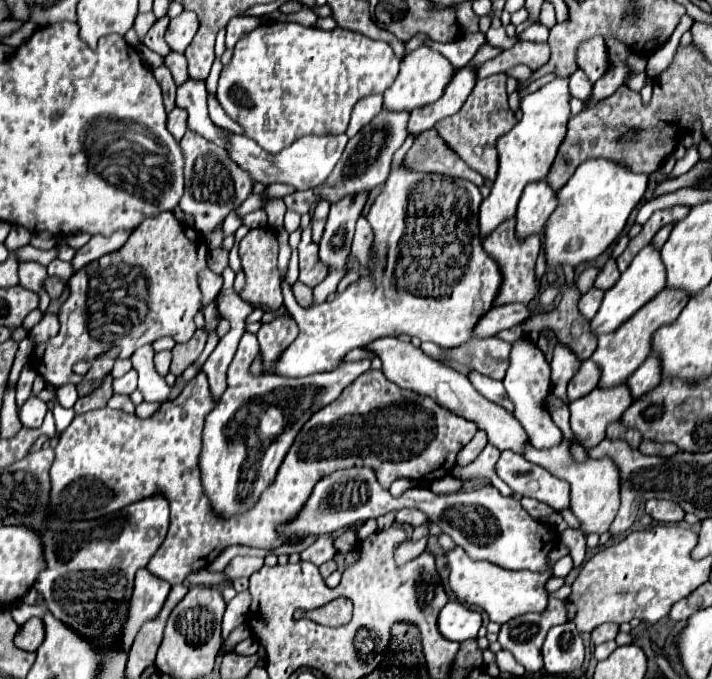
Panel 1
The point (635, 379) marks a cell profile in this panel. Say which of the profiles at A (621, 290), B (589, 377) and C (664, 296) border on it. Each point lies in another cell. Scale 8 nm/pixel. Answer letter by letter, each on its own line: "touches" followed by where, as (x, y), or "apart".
A: apart
B: apart
C: touches (638, 366)

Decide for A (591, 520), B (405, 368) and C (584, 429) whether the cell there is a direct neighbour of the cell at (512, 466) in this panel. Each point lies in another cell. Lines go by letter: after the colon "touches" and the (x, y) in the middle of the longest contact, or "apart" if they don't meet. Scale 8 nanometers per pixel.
A: touches (554, 475)
B: touches (513, 452)
C: apart

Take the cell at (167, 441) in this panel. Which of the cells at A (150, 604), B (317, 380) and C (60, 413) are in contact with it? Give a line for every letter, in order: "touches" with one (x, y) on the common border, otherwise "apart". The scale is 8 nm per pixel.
A: touches (158, 576)
B: touches (279, 465)
C: touches (68, 424)

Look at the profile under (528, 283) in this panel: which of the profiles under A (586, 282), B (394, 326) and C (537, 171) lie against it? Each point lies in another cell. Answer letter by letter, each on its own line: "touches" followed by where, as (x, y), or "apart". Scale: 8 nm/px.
A: apart
B: touches (496, 265)
C: touches (498, 226)

